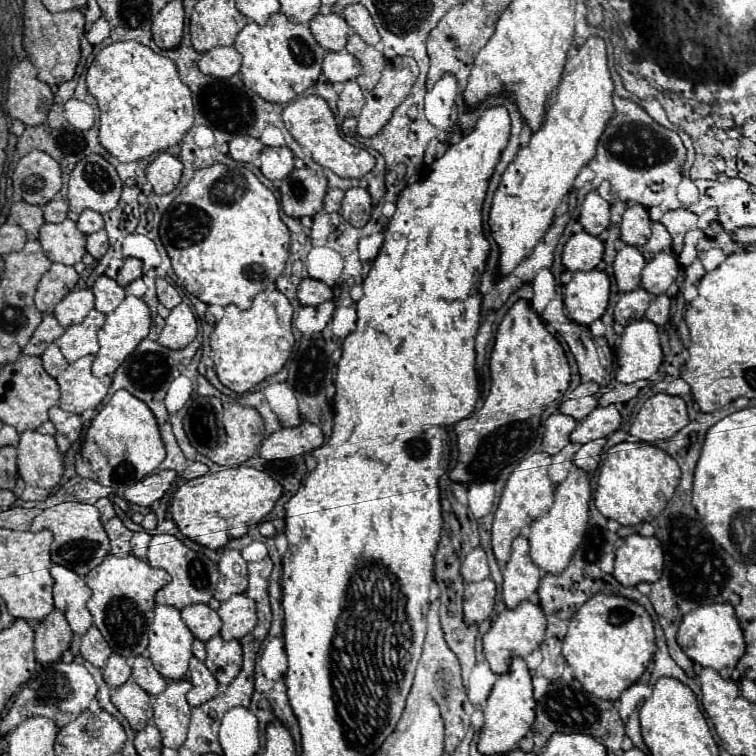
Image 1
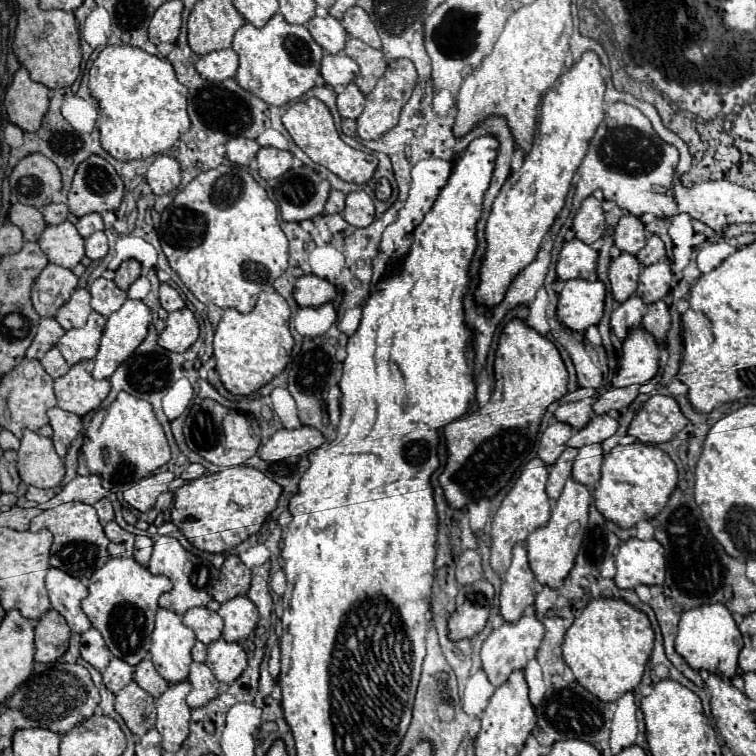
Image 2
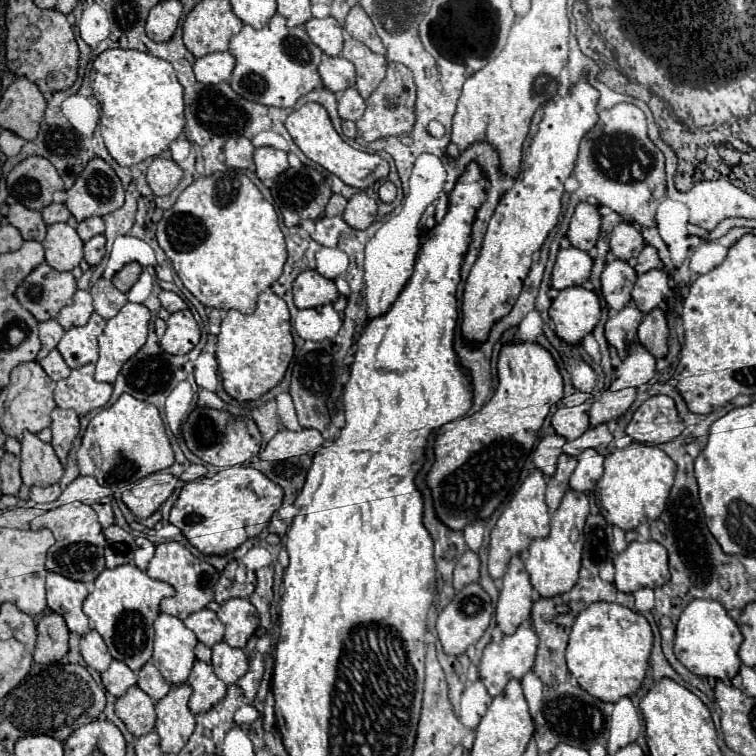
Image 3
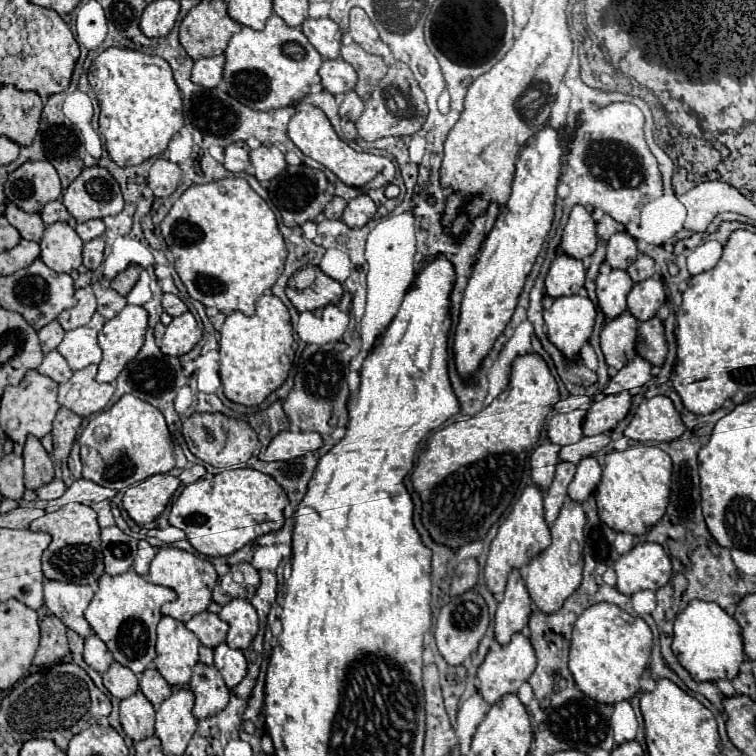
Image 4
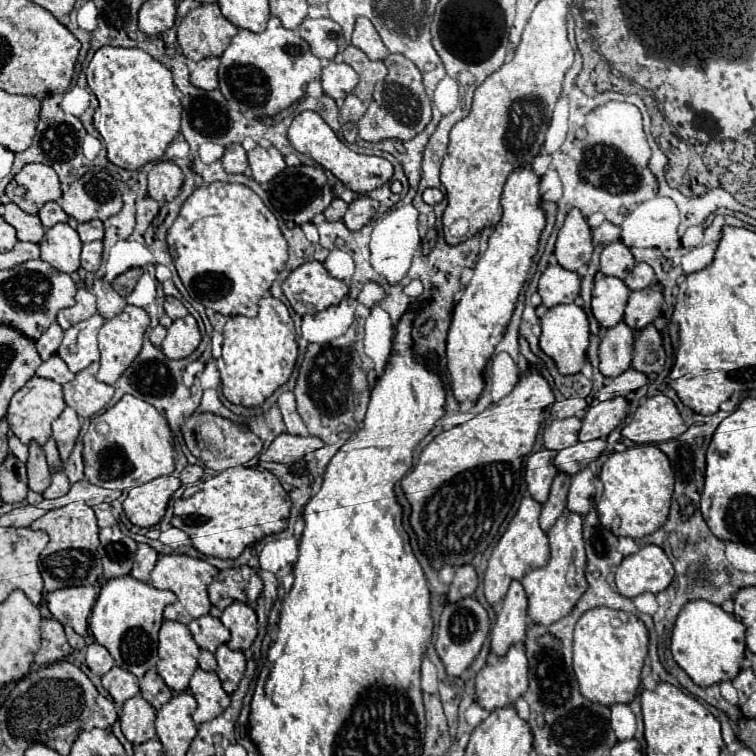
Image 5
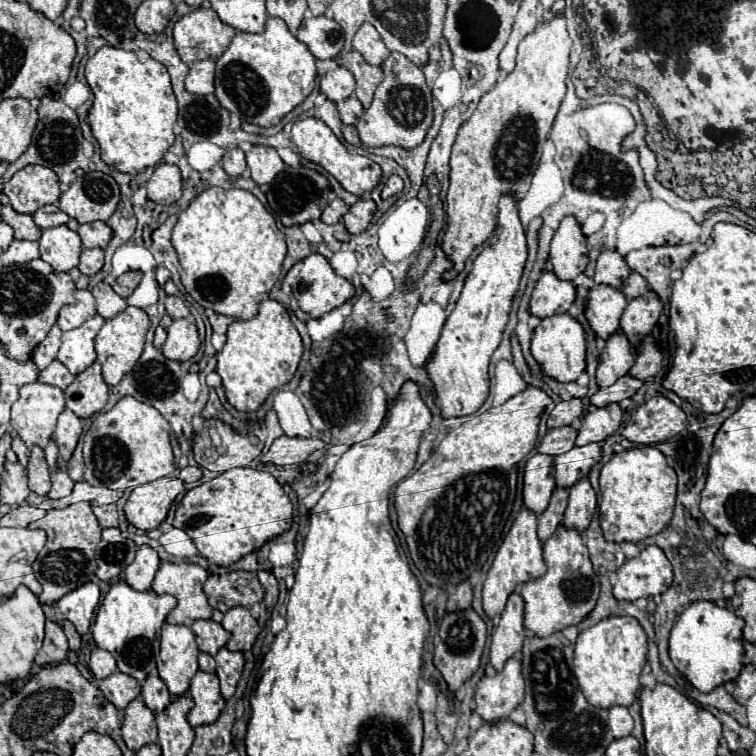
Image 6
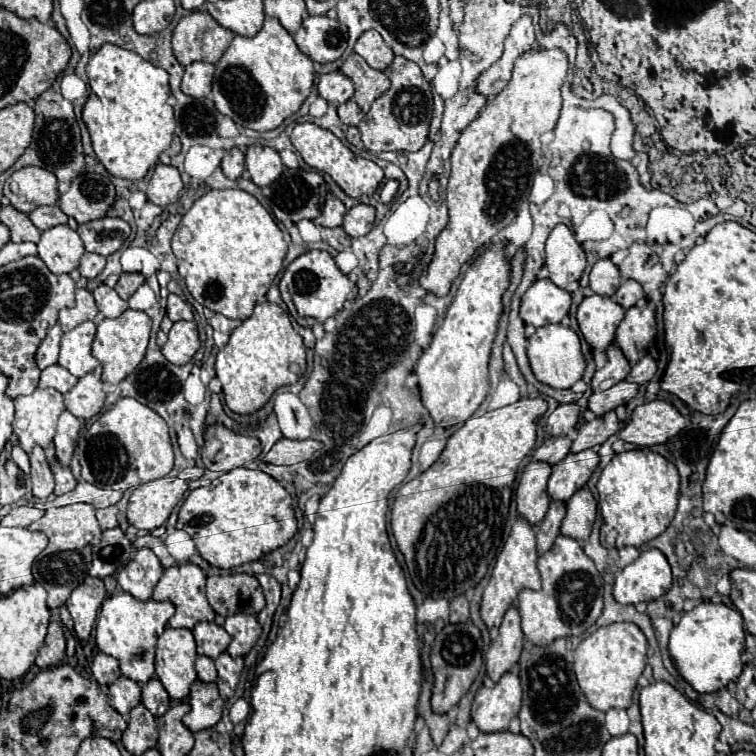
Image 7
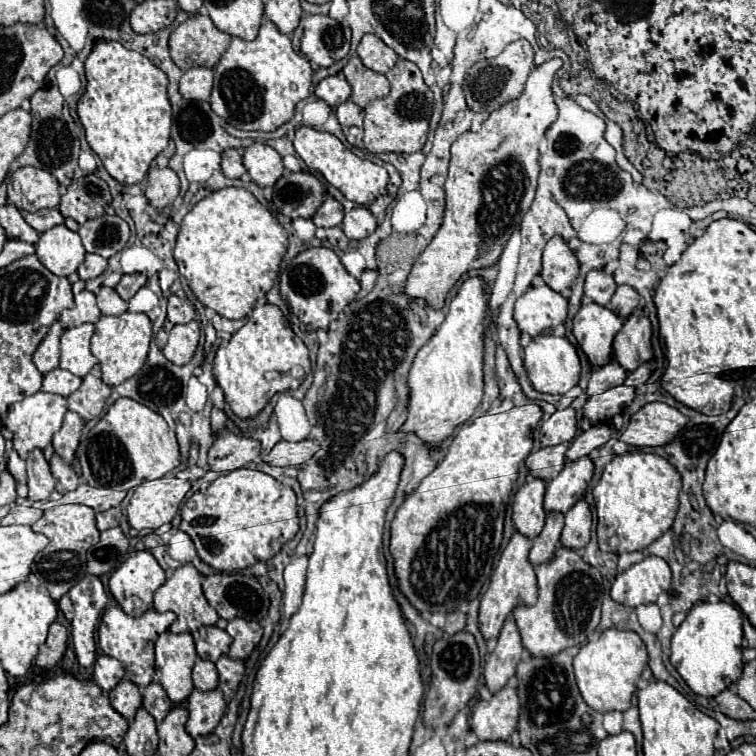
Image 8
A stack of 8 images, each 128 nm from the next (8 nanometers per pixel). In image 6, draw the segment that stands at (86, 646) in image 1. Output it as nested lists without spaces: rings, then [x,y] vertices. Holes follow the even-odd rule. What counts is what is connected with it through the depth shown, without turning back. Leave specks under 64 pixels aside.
[[[94,648],[92,654],[90,654],[90,660],[88,660],[88,668],[94,674],[94,678],[102,680],[102,678],[110,676],[116,670],[116,660],[108,650]]]

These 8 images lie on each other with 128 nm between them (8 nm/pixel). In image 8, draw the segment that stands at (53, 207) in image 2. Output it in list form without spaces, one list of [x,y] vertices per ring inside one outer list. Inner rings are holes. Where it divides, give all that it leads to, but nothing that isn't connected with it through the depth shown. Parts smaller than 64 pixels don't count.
[[[44,208],[44,210],[38,210],[34,214],[24,214],[24,220],[36,230],[36,232],[46,232],[58,224],[64,224],[64,216],[60,214],[58,208]]]

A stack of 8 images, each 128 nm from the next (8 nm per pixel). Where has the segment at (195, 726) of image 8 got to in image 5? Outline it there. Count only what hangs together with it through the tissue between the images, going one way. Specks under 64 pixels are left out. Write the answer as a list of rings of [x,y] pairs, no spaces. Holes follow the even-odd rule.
[[[198,668],[190,680],[190,690],[198,702],[198,708],[194,712],[196,726],[212,720],[214,716],[220,716],[230,706],[230,696],[224,692],[216,672]]]

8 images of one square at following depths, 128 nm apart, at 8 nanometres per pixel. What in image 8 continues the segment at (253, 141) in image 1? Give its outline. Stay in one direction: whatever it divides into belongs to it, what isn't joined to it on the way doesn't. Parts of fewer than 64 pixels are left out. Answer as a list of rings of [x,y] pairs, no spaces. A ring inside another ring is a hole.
[[[238,150],[222,152],[222,172],[228,178],[240,178],[246,172],[246,168],[242,164],[242,154]]]

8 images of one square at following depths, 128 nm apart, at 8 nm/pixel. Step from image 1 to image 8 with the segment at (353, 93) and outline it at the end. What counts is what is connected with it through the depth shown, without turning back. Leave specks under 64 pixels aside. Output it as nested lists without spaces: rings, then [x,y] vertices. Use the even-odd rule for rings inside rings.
[[[348,100],[348,102],[344,102],[344,104],[340,104],[340,106],[336,108],[336,116],[338,116],[338,120],[340,120],[342,128],[362,126],[364,110],[362,110],[358,104],[354,104],[352,100]]]

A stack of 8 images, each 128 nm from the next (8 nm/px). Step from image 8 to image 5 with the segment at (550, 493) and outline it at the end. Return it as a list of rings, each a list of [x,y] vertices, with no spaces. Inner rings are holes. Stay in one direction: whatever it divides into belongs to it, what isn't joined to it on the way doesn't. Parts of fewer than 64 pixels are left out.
[[[588,440],[588,442],[578,442],[574,446],[568,446],[560,450],[554,458],[554,464],[558,470],[566,472],[568,476],[574,476],[578,470],[594,462],[606,448],[604,440]]]

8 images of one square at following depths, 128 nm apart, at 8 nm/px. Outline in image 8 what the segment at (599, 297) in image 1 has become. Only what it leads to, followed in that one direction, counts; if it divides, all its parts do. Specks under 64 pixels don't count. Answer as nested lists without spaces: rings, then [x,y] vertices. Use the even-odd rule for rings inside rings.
[[[540,334],[532,338],[532,342],[524,348],[524,366],[534,388],[544,394],[566,394],[578,384],[580,378],[580,358],[566,336]]]

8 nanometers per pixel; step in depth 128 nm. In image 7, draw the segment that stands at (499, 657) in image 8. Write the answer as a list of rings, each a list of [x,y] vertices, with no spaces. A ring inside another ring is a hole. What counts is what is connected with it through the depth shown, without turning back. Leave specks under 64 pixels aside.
[[[510,606],[498,630],[498,638],[492,640],[486,652],[486,672],[498,682],[504,672],[508,672],[520,658],[524,646],[524,634],[520,630],[520,614],[516,606]]]

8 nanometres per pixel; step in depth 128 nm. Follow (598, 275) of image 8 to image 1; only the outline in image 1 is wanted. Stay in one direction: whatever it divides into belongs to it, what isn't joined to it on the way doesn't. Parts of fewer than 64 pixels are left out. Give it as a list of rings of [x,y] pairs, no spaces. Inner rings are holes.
[[[630,204],[628,210],[622,214],[620,222],[620,238],[636,248],[642,248],[650,238],[650,216],[646,206]]]

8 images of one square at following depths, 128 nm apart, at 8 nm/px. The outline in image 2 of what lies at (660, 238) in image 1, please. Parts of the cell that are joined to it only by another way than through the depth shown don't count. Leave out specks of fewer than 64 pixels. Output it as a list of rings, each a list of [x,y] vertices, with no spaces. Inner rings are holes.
[[[650,234],[646,246],[636,254],[636,258],[638,258],[644,266],[650,266],[650,264],[654,264],[654,262],[662,262],[662,260],[666,260],[664,242],[662,242],[656,234]]]

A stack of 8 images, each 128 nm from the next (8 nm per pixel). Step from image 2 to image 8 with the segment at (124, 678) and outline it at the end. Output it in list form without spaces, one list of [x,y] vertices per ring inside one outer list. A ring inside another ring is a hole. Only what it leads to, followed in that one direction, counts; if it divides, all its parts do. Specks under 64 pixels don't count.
[[[122,680],[110,690],[110,704],[126,720],[132,720],[134,712],[142,706],[142,692],[134,682]]]

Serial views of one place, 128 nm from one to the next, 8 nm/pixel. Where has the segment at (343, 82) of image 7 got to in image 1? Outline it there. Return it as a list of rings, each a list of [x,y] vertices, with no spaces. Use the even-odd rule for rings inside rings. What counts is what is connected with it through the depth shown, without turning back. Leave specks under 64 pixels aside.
[[[346,50],[328,52],[322,62],[322,74],[328,82],[348,82],[360,74],[360,62]]]

